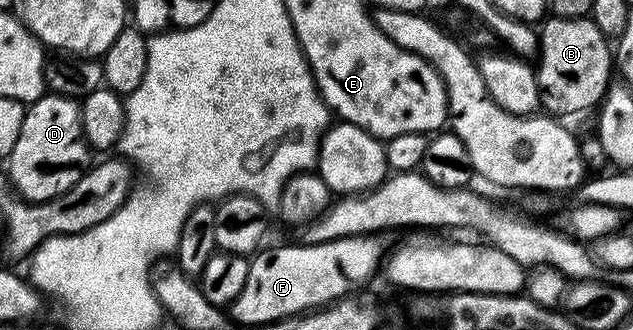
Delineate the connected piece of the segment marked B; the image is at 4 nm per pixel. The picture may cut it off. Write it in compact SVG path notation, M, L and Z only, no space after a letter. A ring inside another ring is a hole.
M551 16L542 26L543 30L538 31L537 55L540 107L551 116L583 114L591 109L594 111L605 97L607 86L613 81L612 43L601 32L601 28L591 22L590 17Z

